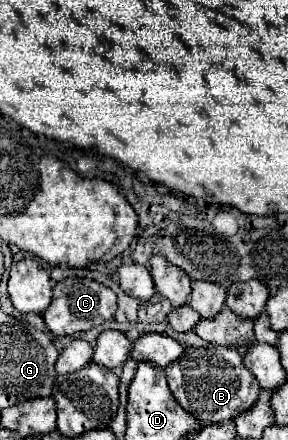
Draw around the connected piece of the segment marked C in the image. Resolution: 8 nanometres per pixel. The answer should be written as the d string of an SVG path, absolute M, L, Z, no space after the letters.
M72 276L54 284L52 304L48 306L48 312L44 312L42 318L52 334L72 336L78 332L86 332L94 326L100 326L102 322L114 318L114 312L116 312L116 294L108 286L90 278Z

